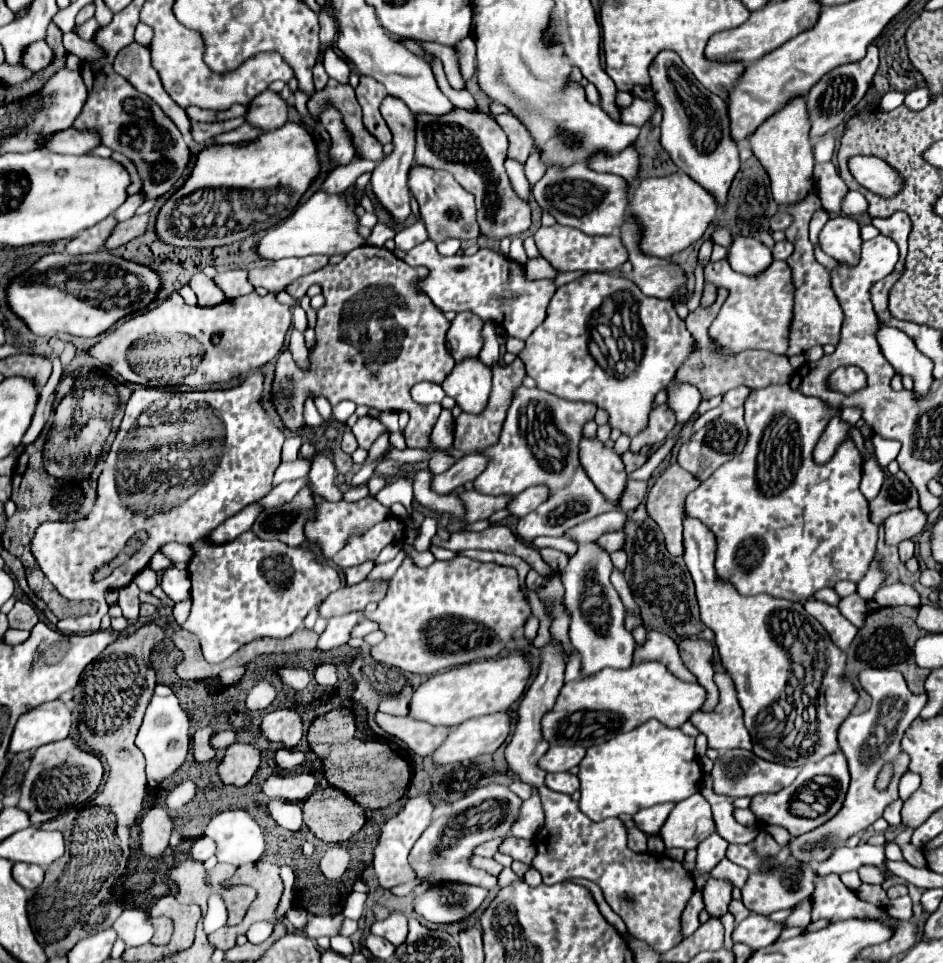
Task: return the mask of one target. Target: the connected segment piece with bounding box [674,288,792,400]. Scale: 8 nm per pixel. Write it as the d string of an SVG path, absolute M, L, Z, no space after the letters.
M718 288L718 300L714 306L710 308L698 308L696 312L688 314L686 318L686 328L688 332L692 334L694 338L694 352L696 354L690 354L688 360L678 368L676 372L676 382L690 382L694 386L698 386L700 394L704 400L710 400L714 396L720 396L736 386L748 386L748 388L762 388L762 386L768 386L768 384L786 384L790 382L792 378L792 366L788 362L786 356L770 356L770 352L760 352L760 350L748 350L748 352L742 352L740 356L736 358L730 358L730 360L722 359L722 355L719 347L708 338L708 328L712 324L712 320L716 318L718 310L722 308L724 300L728 298L728 290L726 288Z

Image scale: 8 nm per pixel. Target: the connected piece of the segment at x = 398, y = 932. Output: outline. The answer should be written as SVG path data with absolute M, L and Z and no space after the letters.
M390 912L390 916L386 920L378 920L372 924L370 928L372 934L382 936L386 940L390 940L394 946L400 946L406 940L408 934L408 924L406 924L406 916L402 912Z

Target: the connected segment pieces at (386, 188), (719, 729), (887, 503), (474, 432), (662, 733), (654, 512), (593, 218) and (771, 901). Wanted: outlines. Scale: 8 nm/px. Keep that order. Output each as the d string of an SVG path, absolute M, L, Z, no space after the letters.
M386 96L382 106L380 106L380 112L388 124L388 128L392 130L392 136L394 136L394 150L392 154L388 154L372 172L372 180L370 180L370 186L372 186L372 192L376 196L376 200L380 202L380 206L392 216L392 220L396 224L402 224L406 222L406 218L410 216L410 190L408 190L408 174L410 174L410 168L414 166L414 128L416 128L416 122L414 122L414 116L412 112L408 112L408 106L402 102L402 100L396 100L394 96Z
M718 672L714 674L714 682L720 688L720 700L714 712L696 712L690 722L708 738L714 750L752 750L752 740L742 722L742 708L736 700L732 680L728 680L726 672Z
M900 470L898 474L886 476L880 494L870 502L870 520L880 524L890 514L904 512L908 508L918 506L918 490L910 482L910 478Z
M516 358L512 364L494 364L492 368L492 372L494 372L494 386L492 386L492 394L490 394L490 402L488 402L488 406L486 406L486 410L482 412L482 414L478 414L478 416L474 416L474 414L460 414L458 418L456 418L456 432L454 432L454 444L452 444L452 448L448 448L448 450L444 450L448 456L456 456L456 460L460 460L464 454L476 454L476 452L480 452L480 450L484 450L484 448L490 448L492 444L496 444L498 442L498 438L500 438L500 430L502 430L502 424L504 424L504 420L506 420L506 412L508 412L508 408L510 408L510 400L512 400L512 396L514 396L514 392L516 392L516 388L520 388L522 386L522 382L524 382L524 378L526 378L526 370L524 370L524 364L522 364L522 360L520 358Z
M648 720L632 732L614 736L606 744L588 748L580 762L580 810L600 822L610 816L634 816L642 808L662 802L680 802L700 790L702 770L694 752L694 738L672 730L658 720Z
M672 464L650 488L646 496L648 514L662 528L668 552L682 556L682 508L688 492L696 490L700 480L688 470Z
M584 162L572 166L548 166L546 174L532 186L532 196L536 204L552 214L558 224L572 226L592 236L608 236L620 228L626 220L628 206L628 186L620 176L590 172Z
M786 862L780 868L776 868L776 872L756 872L750 874L746 886L742 888L742 902L748 910L768 916L776 910L784 910L784 908L792 908L796 906L800 900L808 898L814 892L814 866L812 864L796 864Z

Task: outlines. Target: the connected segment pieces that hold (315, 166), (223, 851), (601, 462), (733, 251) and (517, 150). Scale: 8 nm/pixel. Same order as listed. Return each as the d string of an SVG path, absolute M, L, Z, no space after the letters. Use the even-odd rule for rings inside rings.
M288 122L284 128L266 132L266 136L252 142L206 146L198 154L190 178L160 210L156 232L166 244L180 248L214 248L244 240L284 222L316 182L318 174L320 160L316 138L310 128L300 122ZM218 190L224 194L222 210L212 214L212 204L200 204L200 200Z
M224 810L212 816L204 834L216 840L218 862L234 862L236 866L242 866L242 862L256 862L258 856L264 854L264 832L246 810Z
M584 436L580 440L580 464L608 500L614 502L616 496L620 496L626 484L626 470L622 458L614 450L606 448L596 438Z
M736 236L736 240L728 250L728 262L732 270L750 278L760 276L768 268L768 264L772 264L772 260L774 258L770 250L760 240L754 238Z
M500 114L500 116L496 116L496 122L502 126L502 130L508 136L508 142L510 142L508 156L512 156L516 160L526 160L532 152L532 136L530 136L528 128L524 124L520 124L520 120L512 114Z

